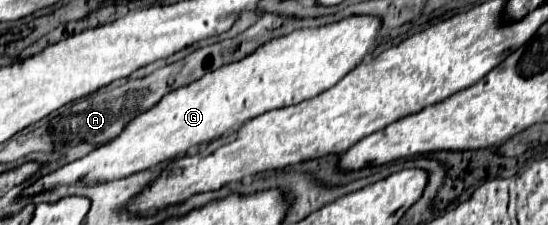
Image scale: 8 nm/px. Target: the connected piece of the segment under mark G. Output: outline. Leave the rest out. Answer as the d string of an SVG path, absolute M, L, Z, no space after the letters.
M346 17L330 25L298 29L286 37L272 39L242 61L224 65L190 85L170 91L146 113L128 121L120 135L98 145L88 155L40 177L28 185L22 195L38 195L72 183L108 183L130 177L138 171L154 169L162 161L180 159L192 147L210 143L266 111L298 105L330 89L374 51L378 33L380 21L376 17Z

